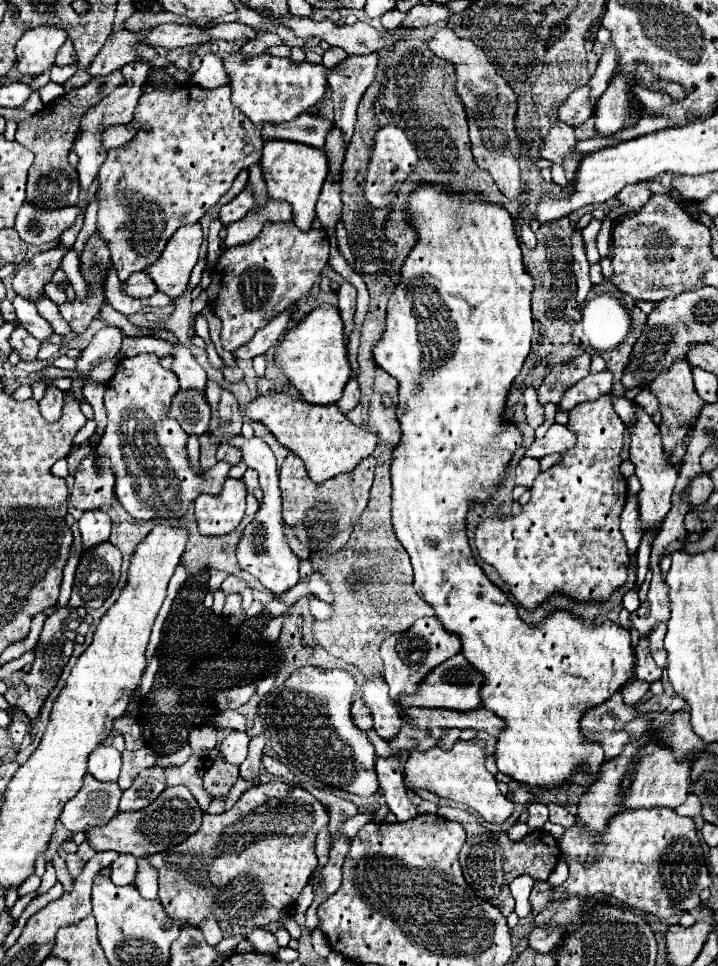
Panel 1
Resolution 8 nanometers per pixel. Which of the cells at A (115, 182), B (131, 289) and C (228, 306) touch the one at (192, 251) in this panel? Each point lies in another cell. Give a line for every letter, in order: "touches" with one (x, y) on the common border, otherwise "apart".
A: touches (168, 240)
B: touches (152, 280)
C: apart

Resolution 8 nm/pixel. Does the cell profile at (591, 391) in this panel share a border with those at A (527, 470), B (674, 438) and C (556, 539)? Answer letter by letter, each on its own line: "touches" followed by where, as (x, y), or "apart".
A: apart
B: apart
C: touches (588, 401)

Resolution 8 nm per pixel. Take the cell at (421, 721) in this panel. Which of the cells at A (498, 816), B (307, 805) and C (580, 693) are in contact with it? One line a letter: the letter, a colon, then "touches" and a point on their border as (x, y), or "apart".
A: touches (423, 750)
B: apart
C: touches (497, 717)

